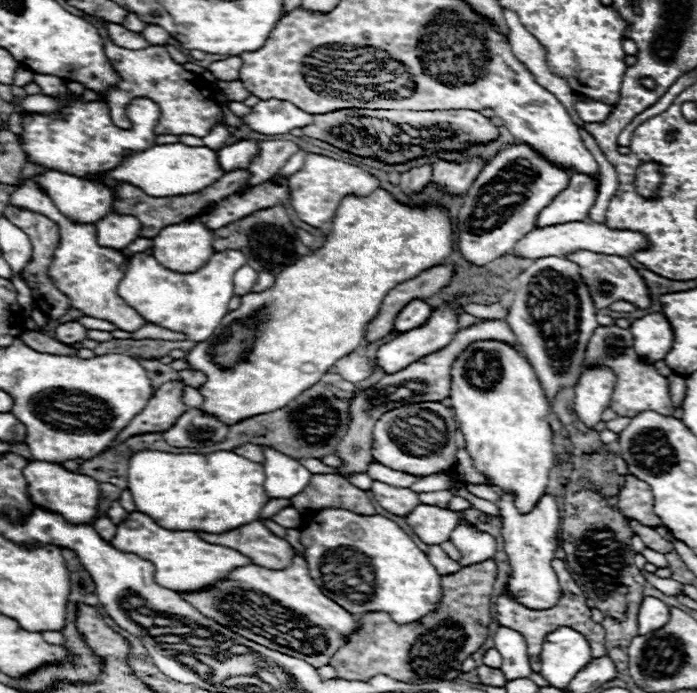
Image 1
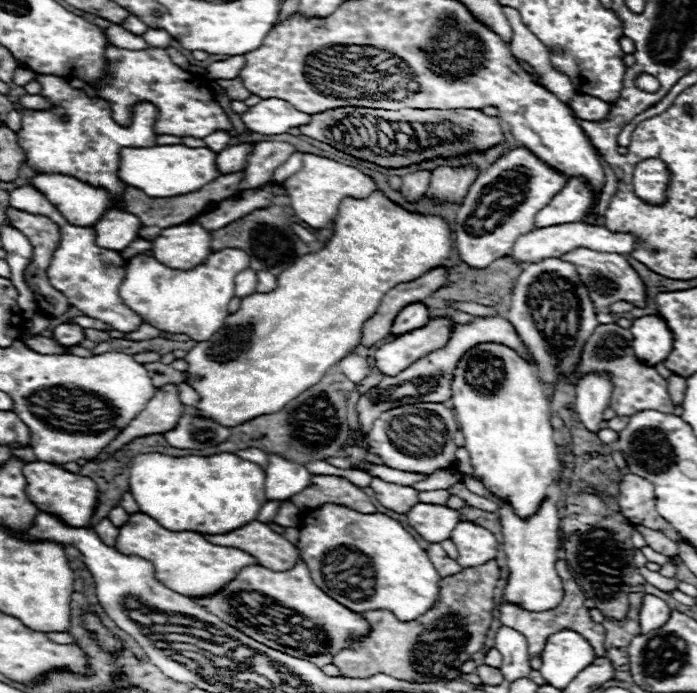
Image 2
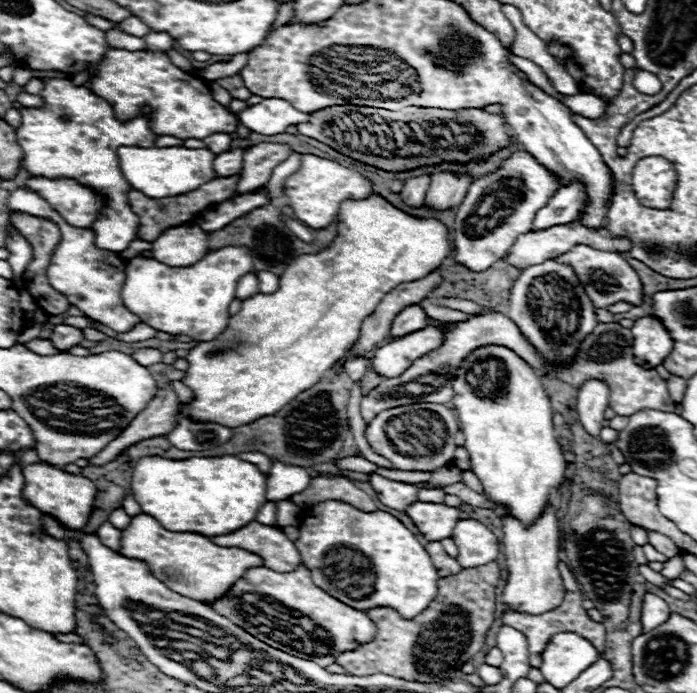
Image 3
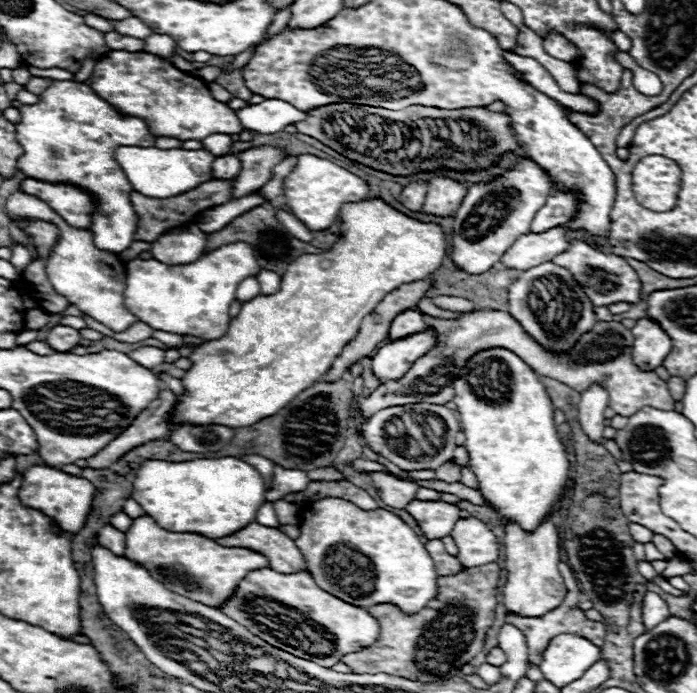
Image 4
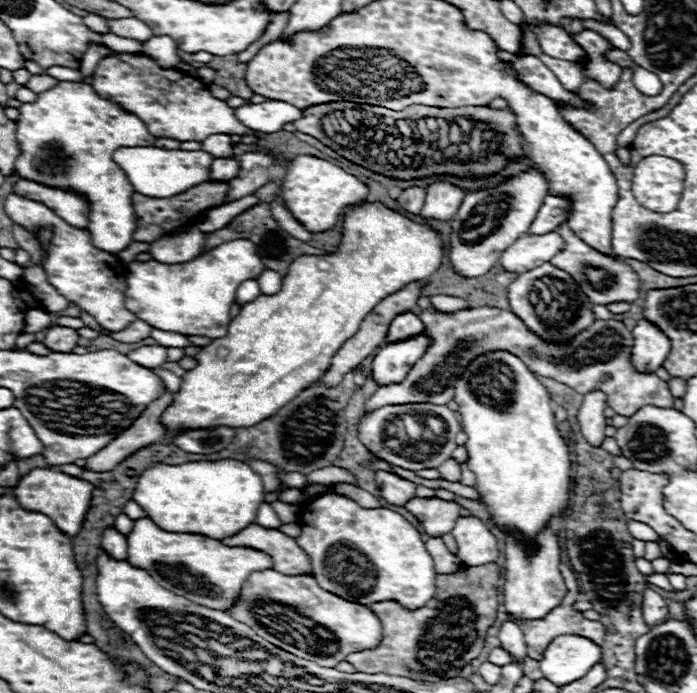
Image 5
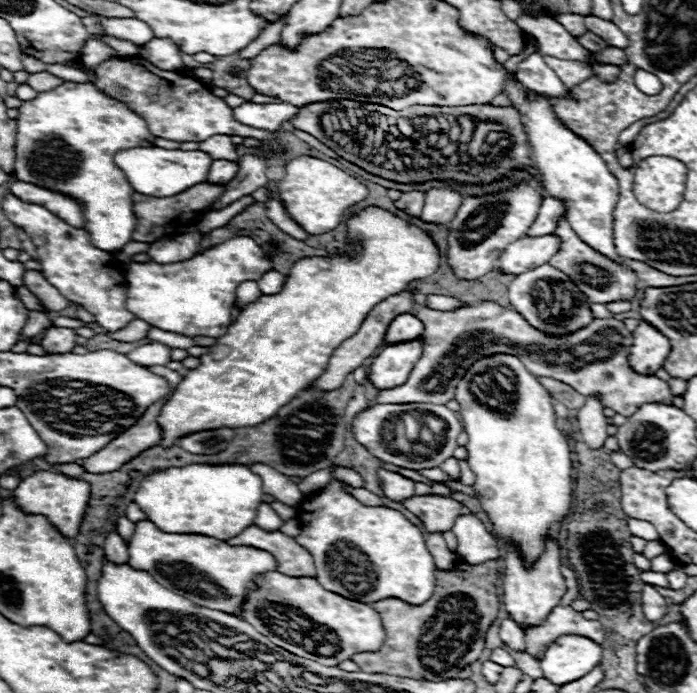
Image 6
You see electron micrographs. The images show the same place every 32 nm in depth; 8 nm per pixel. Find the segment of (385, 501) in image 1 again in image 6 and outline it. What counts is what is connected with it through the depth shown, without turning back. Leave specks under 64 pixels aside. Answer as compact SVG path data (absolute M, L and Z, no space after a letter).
M378 470L378 482L384 490L384 496L394 502L404 502L408 496L414 494L414 482L388 470Z

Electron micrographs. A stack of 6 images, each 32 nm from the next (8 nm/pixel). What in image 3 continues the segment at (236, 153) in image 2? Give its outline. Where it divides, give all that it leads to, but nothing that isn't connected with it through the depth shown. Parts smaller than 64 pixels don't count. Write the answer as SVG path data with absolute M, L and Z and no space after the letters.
M232 148L228 152L222 152L214 160L214 168L218 176L232 176L242 170L242 156L248 148Z

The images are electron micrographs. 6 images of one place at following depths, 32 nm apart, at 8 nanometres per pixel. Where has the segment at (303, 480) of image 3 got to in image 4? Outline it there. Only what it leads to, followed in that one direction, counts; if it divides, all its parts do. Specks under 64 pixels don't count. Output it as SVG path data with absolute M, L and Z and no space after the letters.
M274 464L274 476L272 476L272 486L266 490L266 500L276 502L292 492L302 492L308 486L310 478L304 470L288 470L282 468L280 464Z

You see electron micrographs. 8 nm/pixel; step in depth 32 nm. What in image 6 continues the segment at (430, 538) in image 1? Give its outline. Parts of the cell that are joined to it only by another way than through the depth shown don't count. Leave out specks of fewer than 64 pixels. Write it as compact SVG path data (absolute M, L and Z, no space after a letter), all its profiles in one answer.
M412 496L404 500L404 506L422 520L426 532L430 534L452 530L454 520L462 510L460 502L442 496Z

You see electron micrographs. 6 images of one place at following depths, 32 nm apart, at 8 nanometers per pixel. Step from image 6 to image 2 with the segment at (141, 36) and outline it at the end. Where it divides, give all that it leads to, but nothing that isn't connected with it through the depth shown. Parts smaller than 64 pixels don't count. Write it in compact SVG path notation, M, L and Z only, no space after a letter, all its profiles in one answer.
M130 14L130 16L122 22L122 28L126 28L126 30L128 30L128 32L132 32L132 34L140 34L140 36L142 36L142 34L146 32L146 28L148 28L148 26L146 26L138 16Z

